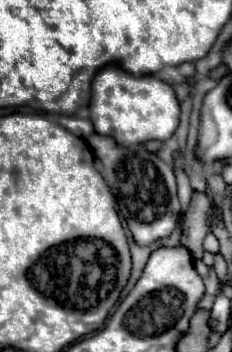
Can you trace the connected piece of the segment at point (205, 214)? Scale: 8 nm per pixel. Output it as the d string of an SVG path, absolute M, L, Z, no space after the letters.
M193 193L189 211L183 221L181 245L187 247L191 257L199 261L203 257L203 239L209 233L209 215L211 215L211 199L205 193Z

